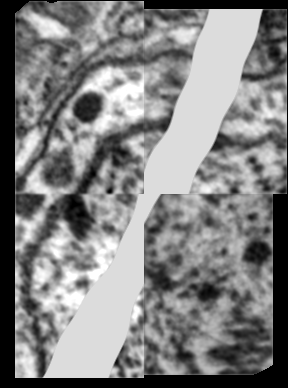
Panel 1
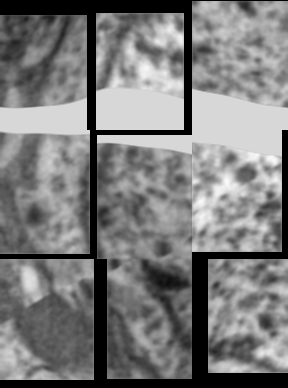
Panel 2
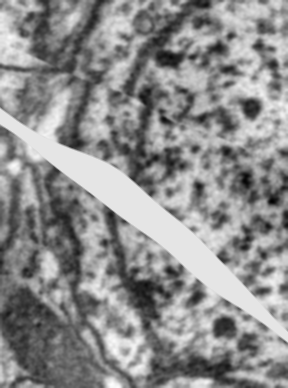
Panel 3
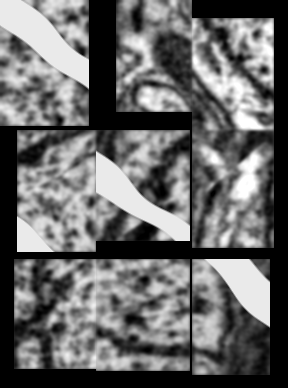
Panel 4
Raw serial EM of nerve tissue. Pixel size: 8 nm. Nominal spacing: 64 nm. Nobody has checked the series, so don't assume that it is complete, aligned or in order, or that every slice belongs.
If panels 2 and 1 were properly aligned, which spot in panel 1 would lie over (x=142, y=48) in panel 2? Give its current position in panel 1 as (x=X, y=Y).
(x=281, y=164)

